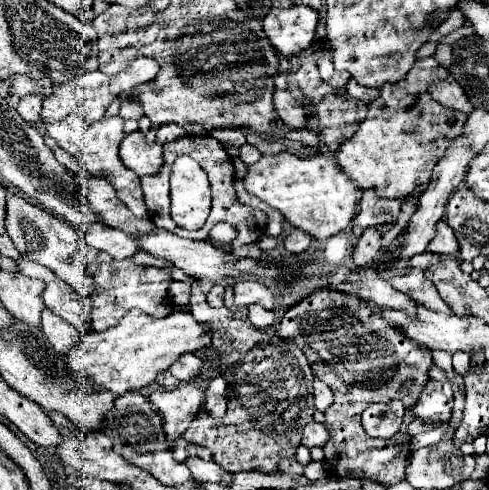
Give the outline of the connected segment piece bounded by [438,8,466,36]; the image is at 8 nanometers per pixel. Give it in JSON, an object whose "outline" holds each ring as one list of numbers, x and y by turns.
{"outline":[[456,8,456,10,452,10,450,14,448,14,448,18,438,26,438,32,440,34,450,34,450,32,454,32,454,30,458,30,462,24,464,24,464,16,462,16,462,12]]}

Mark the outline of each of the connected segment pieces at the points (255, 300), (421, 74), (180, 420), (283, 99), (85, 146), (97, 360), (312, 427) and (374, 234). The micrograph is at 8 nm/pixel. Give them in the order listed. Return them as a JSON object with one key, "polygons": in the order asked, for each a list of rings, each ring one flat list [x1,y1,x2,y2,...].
{"polygons":[[[242,280,234,286,234,310,244,310,252,304,260,304,274,310,274,294,268,286,256,280]],[[422,58,408,72,406,80,386,83,380,89,380,96,368,105,366,122,336,154,342,170,362,190,374,188,378,198,406,200,414,194,414,188,420,186,424,190,428,186,434,164,438,164,452,140,462,134,462,124,466,122,466,114,434,102,428,94,428,84,448,76,450,72,434,58]],[[184,382,170,392,156,390,150,396,150,402,160,410,164,418,164,434,170,440,168,448,174,448,174,440,178,440,188,430,190,422,202,406,202,388,196,382]],[[274,90,274,108,282,122,290,126,292,130,304,130,308,122,308,112,304,106,300,106,290,92,286,90]],[[104,116,100,122,92,124,86,128,86,132,82,135,82,138,78,140,78,154,76,154,76,160,78,164,90,174,90,176,96,176,96,178,104,178,108,180,114,188,116,188,116,194,118,198,136,214,136,216,146,216,148,210,146,210,146,204,144,204,144,198,142,198,142,188,140,188,140,178,130,172,120,156,118,156,118,148,120,148,120,142,122,142,122,136,124,136,124,120,120,116]],[[130,310,120,324,104,332,92,332,84,336,82,342,76,344,70,354,66,354,66,364,74,374,86,374,102,388,114,394,124,394,154,384,156,374,168,370,178,356,186,352,198,352,210,346,210,342,210,328,202,322,196,322,190,312,174,310,164,318,154,318,142,310]],[[310,422,310,424,304,428,302,444,304,444,306,448,314,448,314,446,322,448,328,438,330,438,330,434,328,434,328,430,324,428,324,424,320,424,320,422]],[[368,228,364,230,364,234,360,236,360,240,356,242,354,254,352,254,352,262,354,268,364,268,368,262,372,262,378,256,380,250,380,234,376,228]]]}

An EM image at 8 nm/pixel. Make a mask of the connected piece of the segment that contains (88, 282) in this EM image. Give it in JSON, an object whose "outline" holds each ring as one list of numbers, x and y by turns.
{"outline":[[8,194,6,200,6,232,12,238,14,246,32,262,38,262,46,268,50,268,60,280,70,284,82,298,94,296,94,278,84,270,84,260,78,256,78,234,62,220,52,216,50,212,42,210,40,206,34,206,26,202,24,198,16,194]]}

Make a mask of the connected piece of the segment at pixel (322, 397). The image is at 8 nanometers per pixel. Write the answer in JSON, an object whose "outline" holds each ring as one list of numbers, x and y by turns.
{"outline":[[318,378,314,380,314,400,316,400,316,408,322,410,322,412,334,402,334,394,332,394,330,386,324,384,324,382,318,380]]}

